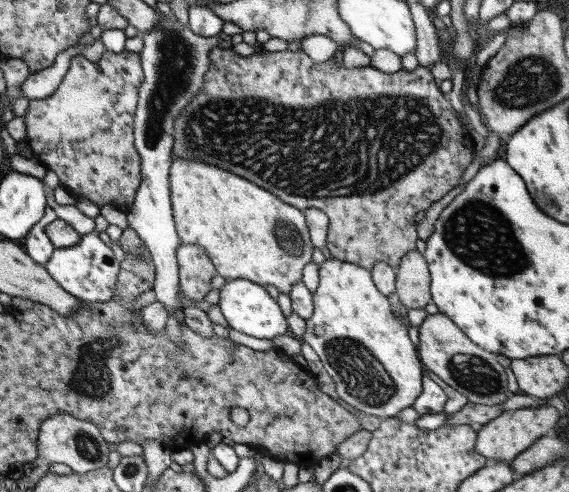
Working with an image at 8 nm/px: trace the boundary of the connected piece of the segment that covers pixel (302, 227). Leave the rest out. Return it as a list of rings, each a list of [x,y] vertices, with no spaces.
[[[174,161],[170,165],[170,203],[174,227],[184,245],[198,245],[204,249],[216,275],[226,281],[252,281],[260,287],[276,287],[278,293],[290,295],[290,289],[296,283],[302,283],[302,269],[312,261],[312,239],[306,225],[306,217],[300,209],[280,201],[272,193],[242,181],[236,175],[228,175],[222,169],[214,169],[214,165],[198,163],[198,161]]]

